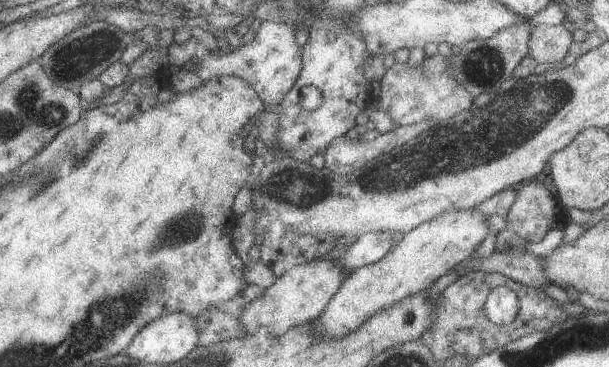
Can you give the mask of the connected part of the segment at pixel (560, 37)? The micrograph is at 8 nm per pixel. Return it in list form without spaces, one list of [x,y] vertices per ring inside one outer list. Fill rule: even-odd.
[[[531,24],[528,56],[536,64],[558,63],[567,55],[572,44],[570,31],[562,24],[551,26],[549,24]]]

